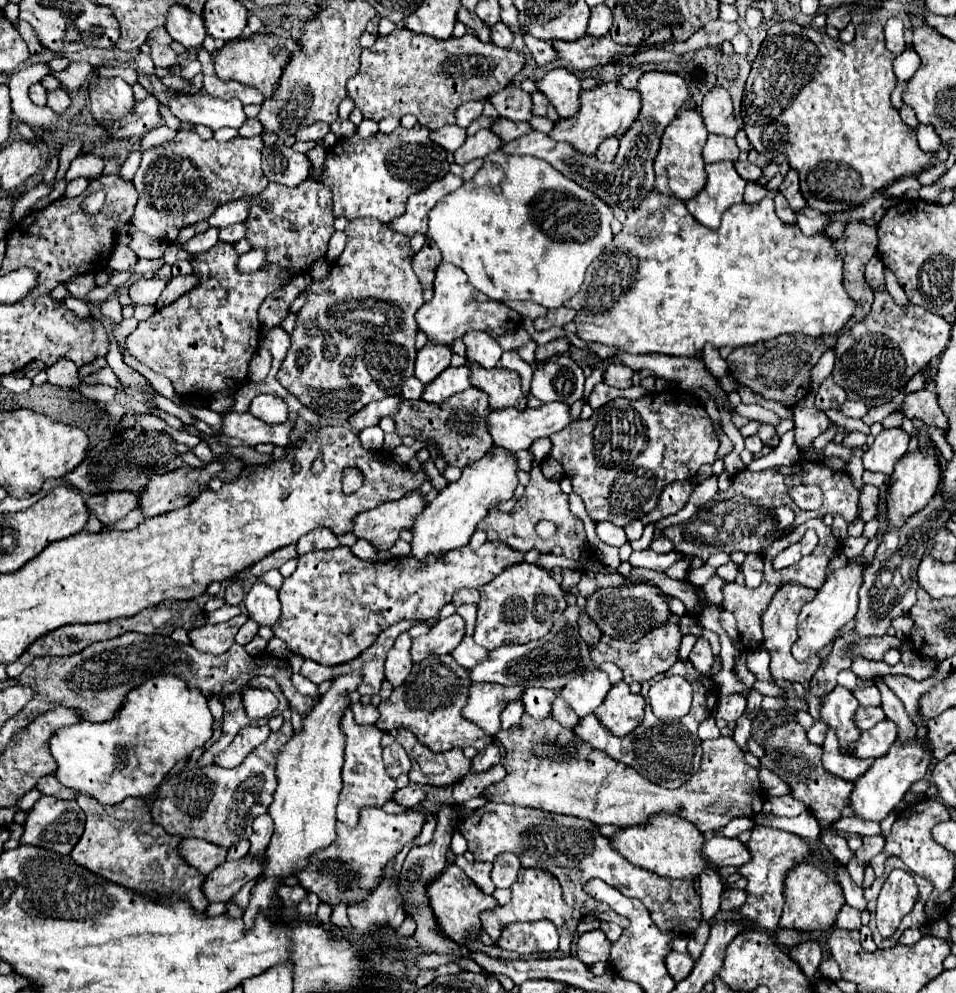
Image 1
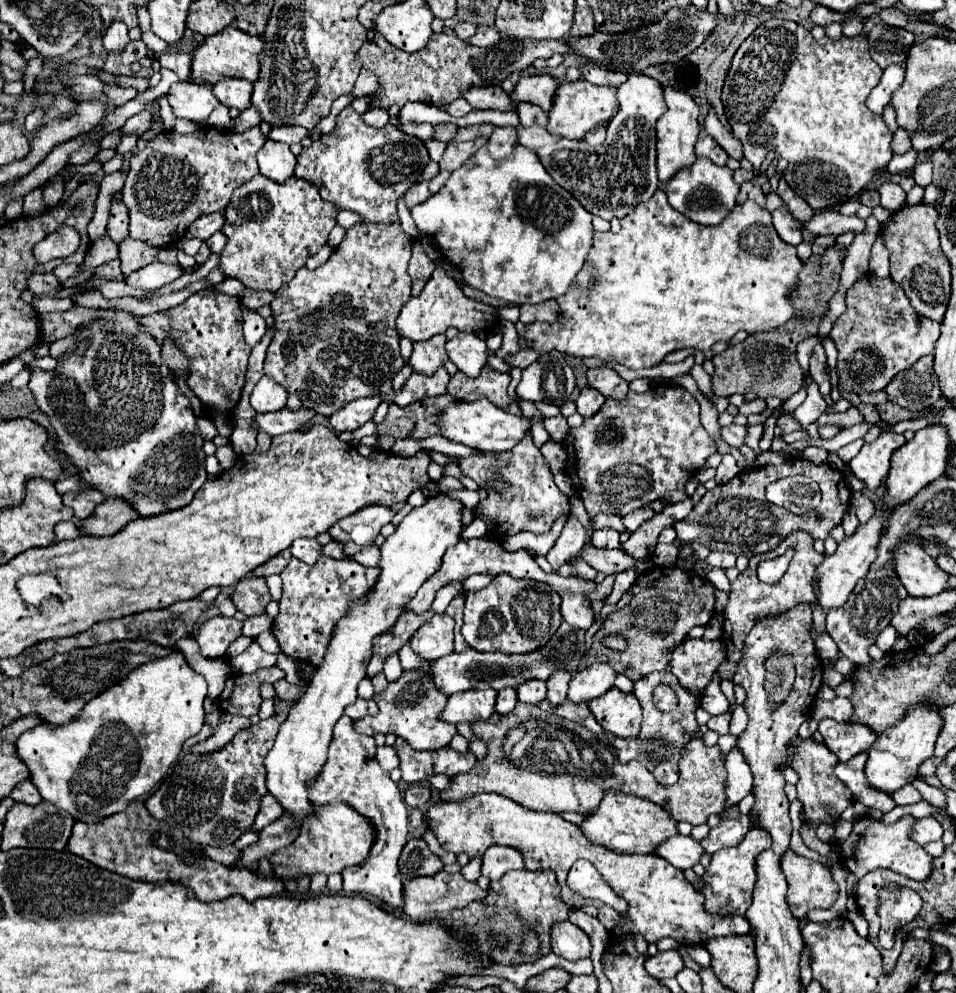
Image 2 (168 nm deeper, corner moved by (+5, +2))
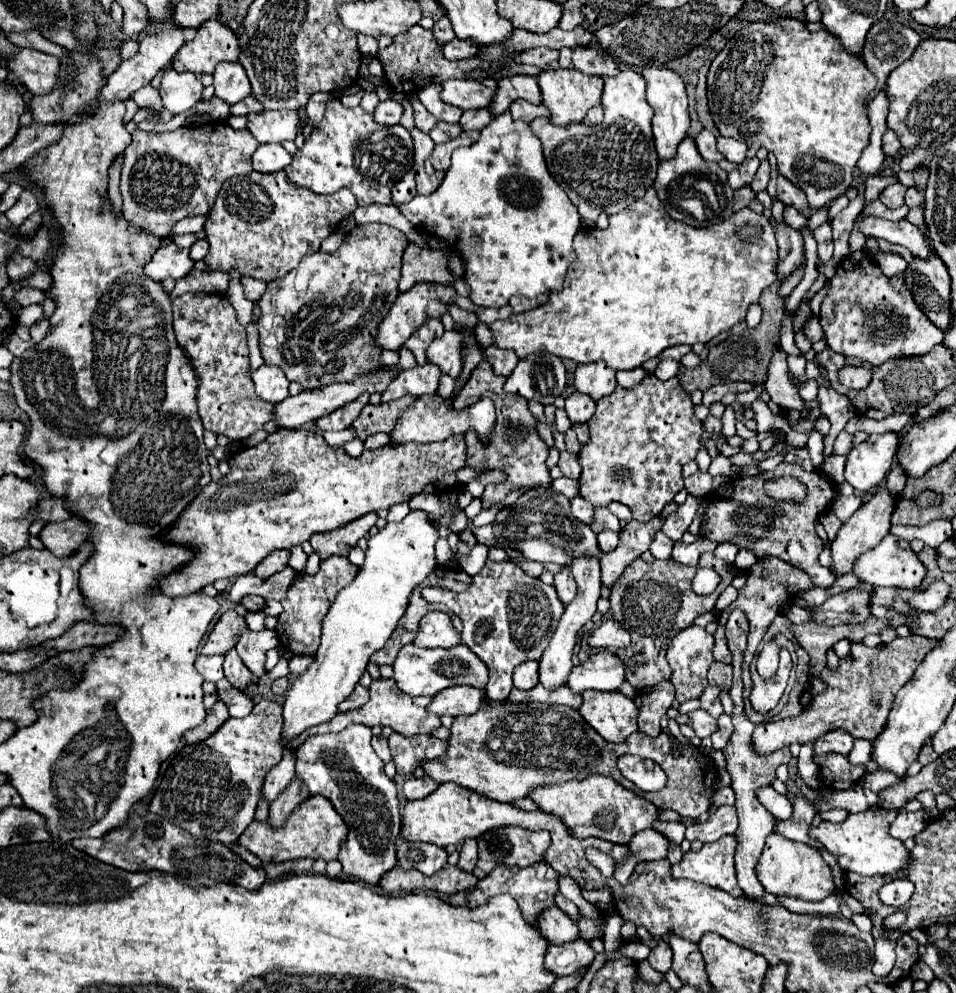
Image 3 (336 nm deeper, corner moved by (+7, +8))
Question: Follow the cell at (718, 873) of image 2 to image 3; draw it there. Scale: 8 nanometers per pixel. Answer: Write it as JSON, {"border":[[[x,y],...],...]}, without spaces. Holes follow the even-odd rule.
{"border":[[[722,836],[716,842],[704,844],[698,852],[686,852],[682,862],[672,864],[672,876],[688,878],[694,882],[704,882],[706,886],[720,888],[732,896],[742,896],[742,890],[736,882],[734,870],[734,850],[736,850],[734,836]]]}

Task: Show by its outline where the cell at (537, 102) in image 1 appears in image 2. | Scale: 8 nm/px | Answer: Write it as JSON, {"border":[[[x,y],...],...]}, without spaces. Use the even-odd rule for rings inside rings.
{"border":[[[522,102],[518,104],[518,116],[520,116],[520,126],[546,126],[548,124],[548,112],[540,110],[540,106],[536,104],[528,104],[528,102]]]}

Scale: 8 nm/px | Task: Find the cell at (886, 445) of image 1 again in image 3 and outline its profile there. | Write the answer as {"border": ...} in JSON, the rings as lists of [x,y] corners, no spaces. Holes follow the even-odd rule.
{"border":[[[894,432],[872,434],[866,442],[854,446],[846,462],[846,482],[856,492],[870,492],[880,486],[892,466],[898,448],[898,436]]]}

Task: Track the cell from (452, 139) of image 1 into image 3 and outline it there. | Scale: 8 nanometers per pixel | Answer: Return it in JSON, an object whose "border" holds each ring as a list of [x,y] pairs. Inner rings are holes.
{"border":[[[384,100],[384,102],[380,102],[378,106],[376,106],[376,110],[372,112],[372,116],[374,116],[374,120],[378,122],[378,124],[384,124],[384,126],[394,126],[394,124],[398,124],[400,122],[400,118],[402,118],[402,106],[398,104],[398,102],[394,102],[394,100]]]}

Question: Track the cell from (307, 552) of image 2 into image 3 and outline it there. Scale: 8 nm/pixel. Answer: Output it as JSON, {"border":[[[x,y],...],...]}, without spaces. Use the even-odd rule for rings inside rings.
{"border":[[[294,546],[294,548],[290,550],[290,554],[292,554],[290,566],[294,566],[294,570],[300,572],[300,570],[306,566],[306,554],[304,554],[304,550],[302,550],[300,546]]]}

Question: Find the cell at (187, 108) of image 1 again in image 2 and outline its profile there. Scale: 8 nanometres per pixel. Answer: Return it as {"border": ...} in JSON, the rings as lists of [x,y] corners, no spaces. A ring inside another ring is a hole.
{"border":[[[190,82],[174,84],[168,92],[168,100],[174,116],[194,120],[194,122],[208,120],[212,110],[220,106],[220,100],[212,94],[210,88],[190,84]]]}

